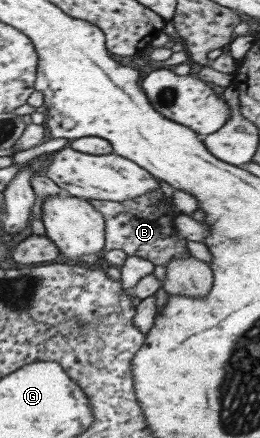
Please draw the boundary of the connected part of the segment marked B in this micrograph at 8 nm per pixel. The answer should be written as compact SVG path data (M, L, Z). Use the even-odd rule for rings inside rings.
M152 189L144 195L135 199L126 199L116 202L112 200L88 199L88 202L102 212L106 220L105 247L103 252L108 250L124 250L127 255L148 258L156 267L164 267L172 260L182 260L191 256L186 239L178 236L178 229L174 220L179 215L174 208L173 201L168 201L160 205L160 200L164 200L162 189Z

